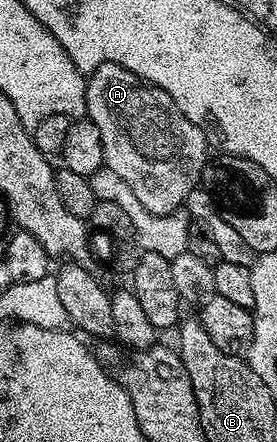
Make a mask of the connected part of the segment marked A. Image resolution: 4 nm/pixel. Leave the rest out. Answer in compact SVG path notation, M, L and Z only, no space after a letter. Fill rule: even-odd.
M102 64L88 76L86 116L100 130L105 167L120 174L152 214L179 211L188 194L199 187L208 163L207 138L155 84L147 84L119 64Z

